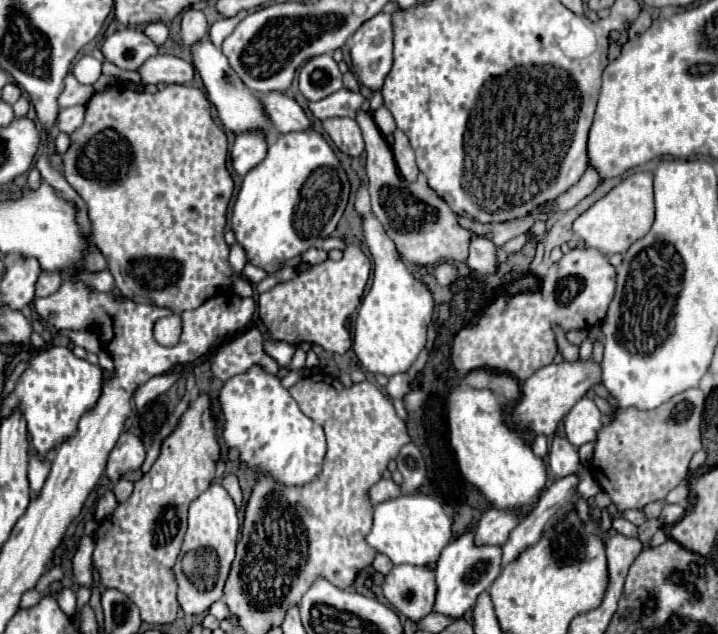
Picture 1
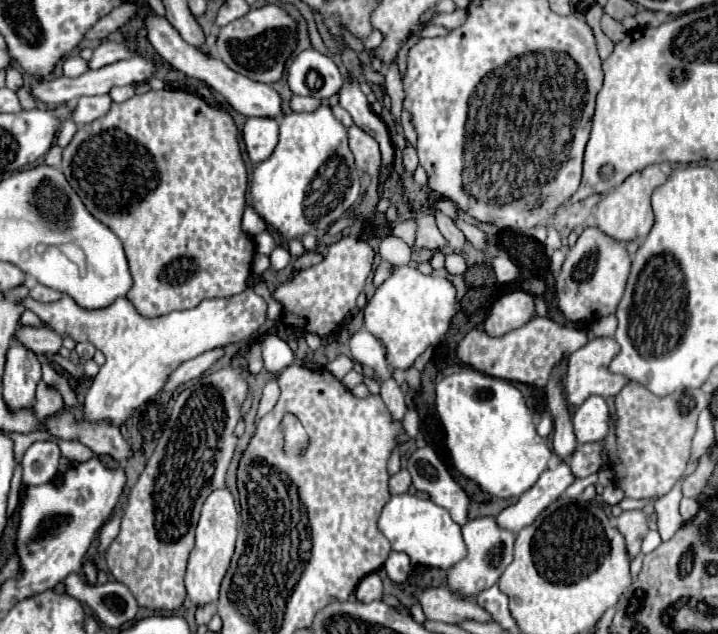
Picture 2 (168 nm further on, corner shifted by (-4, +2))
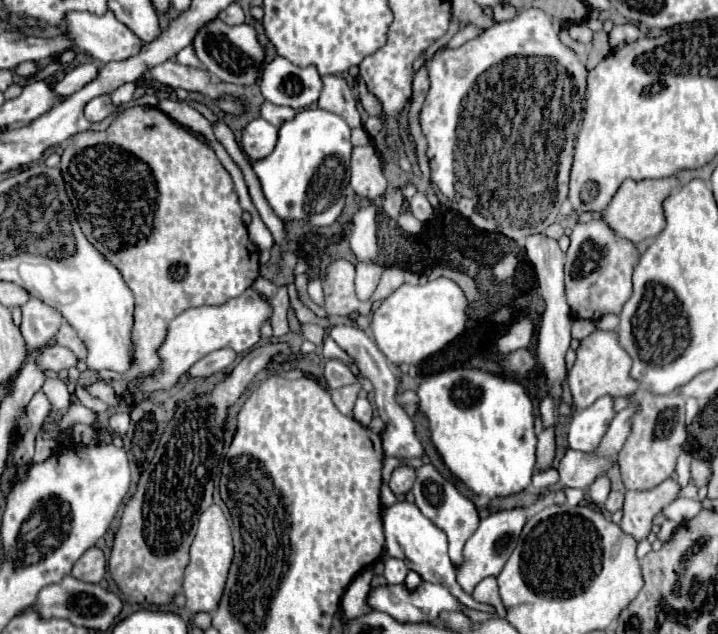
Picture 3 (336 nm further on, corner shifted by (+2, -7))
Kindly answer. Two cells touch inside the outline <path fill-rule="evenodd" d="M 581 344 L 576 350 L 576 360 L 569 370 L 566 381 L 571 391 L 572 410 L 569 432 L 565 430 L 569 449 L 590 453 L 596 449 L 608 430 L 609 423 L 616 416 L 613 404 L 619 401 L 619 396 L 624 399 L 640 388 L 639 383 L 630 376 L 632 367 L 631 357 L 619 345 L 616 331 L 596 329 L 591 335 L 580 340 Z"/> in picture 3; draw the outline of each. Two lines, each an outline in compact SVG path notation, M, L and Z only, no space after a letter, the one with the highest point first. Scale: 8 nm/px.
M596 329L580 342L581 344L576 350L577 359L566 379L571 396L573 396L571 406L573 411L583 410L601 397L611 397L616 401L619 401L619 396L627 399L629 395L640 388L639 383L630 376L632 360L619 345L616 331Z
M611 397L598 398L591 406L583 408L583 410L573 411L568 420L571 419L569 424L569 432L565 430L566 440L568 440L569 449L578 450L583 453L590 453L596 449L603 439L603 435L608 430L609 423L612 418L616 416L616 408L613 410L613 404L616 400Z

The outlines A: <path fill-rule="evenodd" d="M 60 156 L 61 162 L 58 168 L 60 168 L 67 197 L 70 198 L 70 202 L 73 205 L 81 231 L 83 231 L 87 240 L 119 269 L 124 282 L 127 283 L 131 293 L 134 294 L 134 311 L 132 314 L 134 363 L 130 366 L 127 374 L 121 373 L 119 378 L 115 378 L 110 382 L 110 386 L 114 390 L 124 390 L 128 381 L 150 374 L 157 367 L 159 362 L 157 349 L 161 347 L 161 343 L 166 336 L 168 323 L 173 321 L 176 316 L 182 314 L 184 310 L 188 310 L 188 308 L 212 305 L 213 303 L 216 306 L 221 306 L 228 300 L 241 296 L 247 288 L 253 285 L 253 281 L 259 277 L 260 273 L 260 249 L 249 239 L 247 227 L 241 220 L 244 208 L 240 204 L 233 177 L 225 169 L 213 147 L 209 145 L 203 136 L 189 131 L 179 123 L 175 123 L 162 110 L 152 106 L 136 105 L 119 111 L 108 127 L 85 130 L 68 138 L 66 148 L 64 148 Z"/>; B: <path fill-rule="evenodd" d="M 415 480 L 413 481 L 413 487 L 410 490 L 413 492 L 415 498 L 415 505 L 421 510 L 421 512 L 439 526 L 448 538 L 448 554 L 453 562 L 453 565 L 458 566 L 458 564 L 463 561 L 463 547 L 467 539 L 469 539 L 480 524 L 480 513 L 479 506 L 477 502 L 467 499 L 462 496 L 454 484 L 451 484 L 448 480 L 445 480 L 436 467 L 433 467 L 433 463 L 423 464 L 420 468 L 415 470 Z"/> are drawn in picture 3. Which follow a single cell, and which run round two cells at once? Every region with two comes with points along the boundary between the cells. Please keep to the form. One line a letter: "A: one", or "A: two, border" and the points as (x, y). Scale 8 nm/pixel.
A: one
B: one

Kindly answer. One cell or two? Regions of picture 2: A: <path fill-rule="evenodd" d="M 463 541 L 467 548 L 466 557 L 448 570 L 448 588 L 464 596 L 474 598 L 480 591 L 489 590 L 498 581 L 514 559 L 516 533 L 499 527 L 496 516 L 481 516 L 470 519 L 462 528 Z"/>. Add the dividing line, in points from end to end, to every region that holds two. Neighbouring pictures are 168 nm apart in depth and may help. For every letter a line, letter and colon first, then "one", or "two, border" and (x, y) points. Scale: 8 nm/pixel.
A: one

